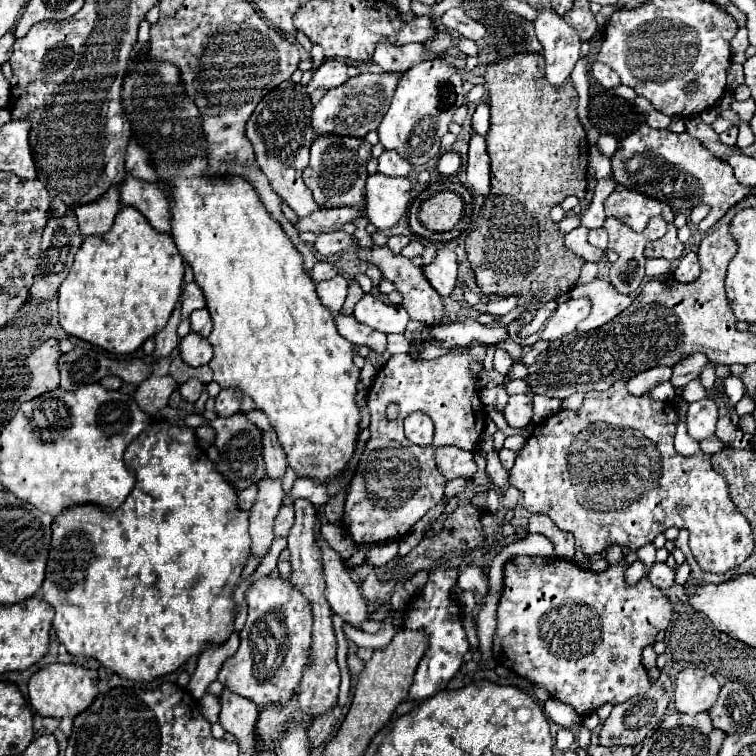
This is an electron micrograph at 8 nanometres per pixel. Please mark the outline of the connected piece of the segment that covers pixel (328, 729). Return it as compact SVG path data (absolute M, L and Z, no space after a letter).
M334 705L328 713L322 713L320 717L314 719L312 729L308 731L310 741L312 741L312 747L318 747L318 745L326 743L326 737L332 733L332 729L338 723L340 717L342 717L342 707L340 705Z

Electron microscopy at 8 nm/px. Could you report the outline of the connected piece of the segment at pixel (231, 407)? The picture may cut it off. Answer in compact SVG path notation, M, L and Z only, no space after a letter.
M222 389L216 397L214 411L220 417L230 417L230 415L238 413L240 411L240 397L242 397L242 393L236 389Z

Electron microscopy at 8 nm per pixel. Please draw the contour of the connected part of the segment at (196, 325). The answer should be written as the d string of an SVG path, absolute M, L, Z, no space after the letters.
M198 309L190 315L190 325L192 325L192 331L202 335L202 337L208 337L210 331L212 331L212 317L208 313L208 309Z

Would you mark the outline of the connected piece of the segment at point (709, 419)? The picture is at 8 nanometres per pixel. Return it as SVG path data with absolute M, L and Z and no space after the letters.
M702 399L696 403L690 403L688 409L688 435L696 441L708 439L714 435L718 421L718 407L712 399Z

